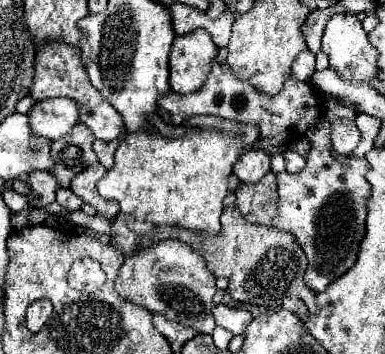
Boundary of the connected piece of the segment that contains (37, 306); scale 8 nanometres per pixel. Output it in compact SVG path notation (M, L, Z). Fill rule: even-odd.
M44 299L32 303L28 307L28 313L26 313L26 325L28 325L28 329L32 333L36 333L36 331L40 331L44 327L44 323L46 323L50 311L52 311L52 303L42 303L42 301Z

